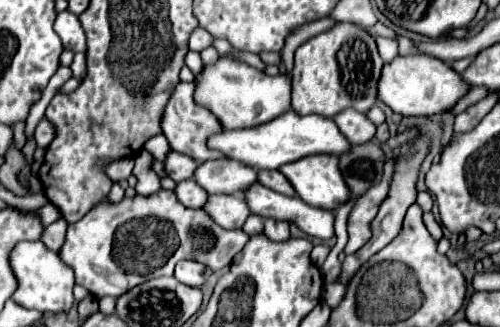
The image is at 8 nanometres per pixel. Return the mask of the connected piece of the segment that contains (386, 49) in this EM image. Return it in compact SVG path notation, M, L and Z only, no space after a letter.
M376 37L378 49L380 49L380 57L384 59L384 63L390 63L396 55L398 55L398 43L392 39L384 39L384 37Z

